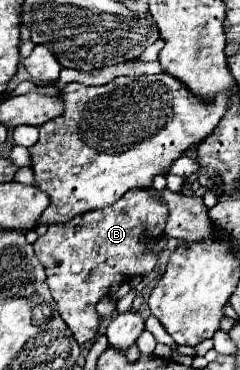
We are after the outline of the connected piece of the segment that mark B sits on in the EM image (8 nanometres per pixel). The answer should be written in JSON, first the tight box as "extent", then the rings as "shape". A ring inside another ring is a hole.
{"extent":[33,189,165,343],"shape":[[[131,189],[115,201],[115,205],[83,213],[65,225],[49,225],[47,233],[33,243],[35,255],[45,267],[47,285],[57,303],[59,315],[79,343],[97,335],[99,315],[95,305],[107,295],[109,285],[153,271],[157,259],[149,257],[149,253],[141,253],[141,241],[137,241],[137,237],[141,237],[141,229],[145,229],[145,225],[163,233],[165,221],[165,205],[157,205],[145,189]]]}

